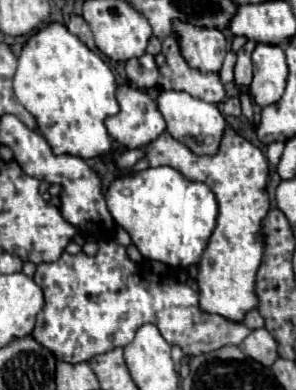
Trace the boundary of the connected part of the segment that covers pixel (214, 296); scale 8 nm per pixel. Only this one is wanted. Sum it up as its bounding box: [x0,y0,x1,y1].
[132,123,270,321]

